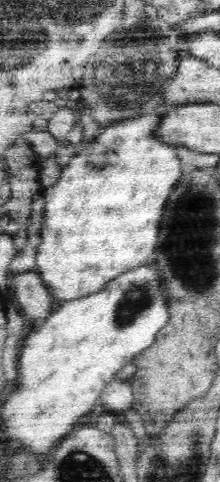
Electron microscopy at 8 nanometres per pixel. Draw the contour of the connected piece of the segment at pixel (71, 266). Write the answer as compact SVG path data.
M162 105L157 113L139 114L105 126L92 143L76 151L69 164L62 168L59 180L44 189L44 221L35 271L41 275L55 305L95 294L119 274L149 264L157 246L159 220L163 216L165 200L169 198L173 186L183 178L176 150L154 134L164 107Z

